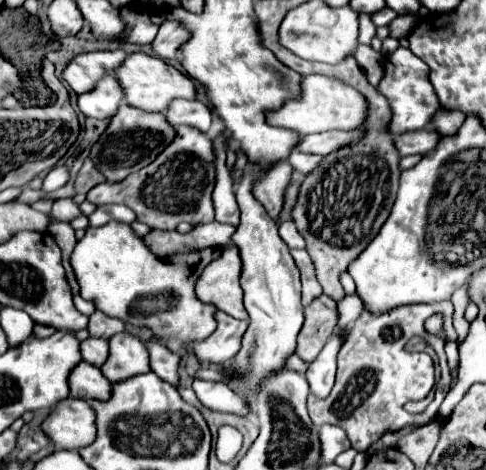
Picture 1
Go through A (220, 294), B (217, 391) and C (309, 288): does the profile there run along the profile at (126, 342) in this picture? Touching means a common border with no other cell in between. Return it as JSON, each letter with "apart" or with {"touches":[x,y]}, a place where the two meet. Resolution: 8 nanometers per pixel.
{"A":"apart","B":"apart","C":"apart"}

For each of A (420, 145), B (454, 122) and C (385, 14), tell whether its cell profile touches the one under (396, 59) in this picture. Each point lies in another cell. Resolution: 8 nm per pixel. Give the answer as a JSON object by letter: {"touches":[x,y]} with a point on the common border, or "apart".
{"A":{"touches":[411,130]},"B":{"touches":[433,116]},"C":"apart"}

